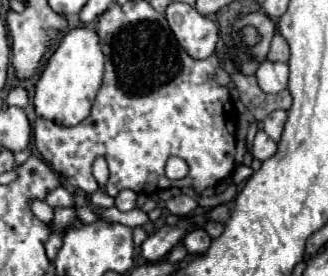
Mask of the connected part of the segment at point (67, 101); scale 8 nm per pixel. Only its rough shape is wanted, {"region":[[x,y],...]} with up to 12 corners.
{"region":[[93,28],[69,30],[35,84],[35,112],[89,116],[105,56]]}

